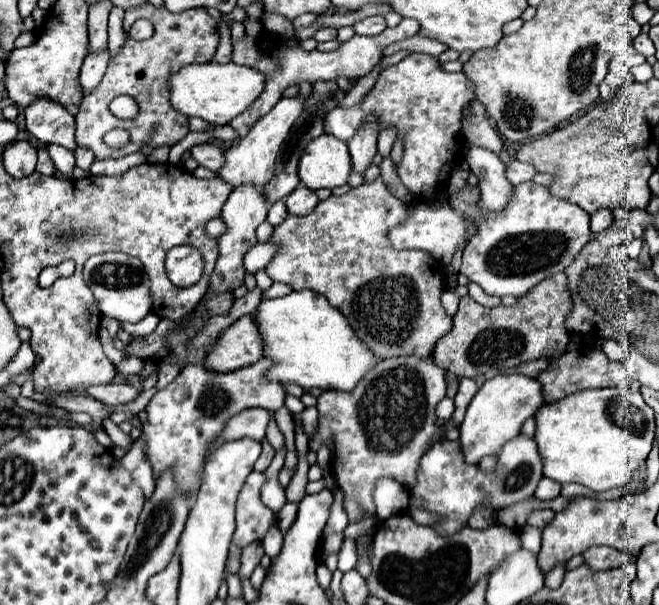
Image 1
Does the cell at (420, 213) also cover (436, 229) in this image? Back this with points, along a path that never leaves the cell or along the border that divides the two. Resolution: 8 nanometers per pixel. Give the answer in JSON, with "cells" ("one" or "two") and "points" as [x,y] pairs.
{"cells":"one","points":[[433,222]]}

